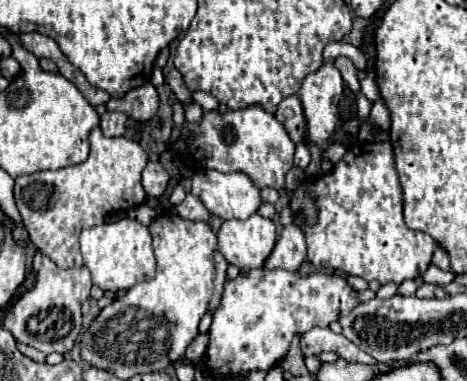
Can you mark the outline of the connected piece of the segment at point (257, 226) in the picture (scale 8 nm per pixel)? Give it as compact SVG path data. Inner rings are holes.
M259 214L247 220L225 220L217 232L217 250L241 270L261 268L275 248L277 232L269 218Z

